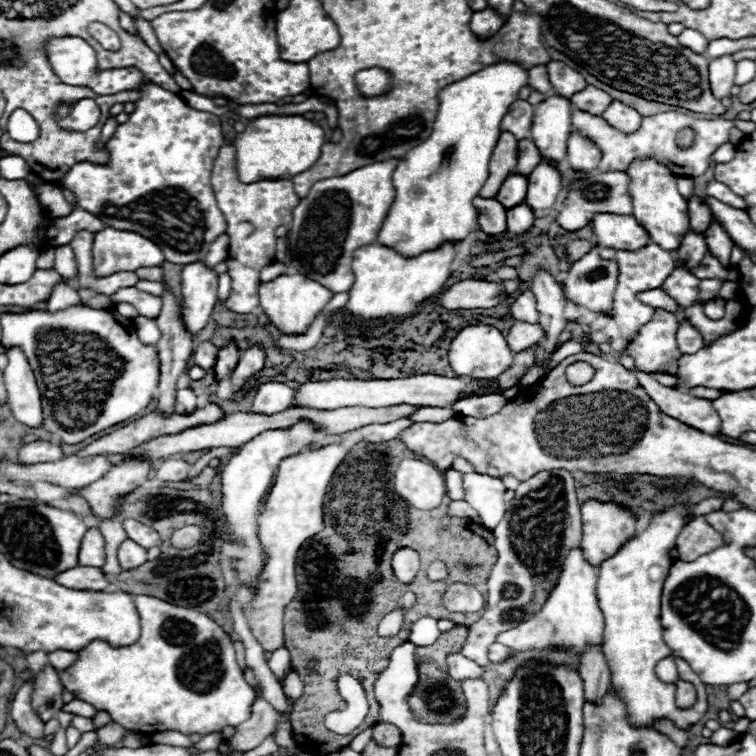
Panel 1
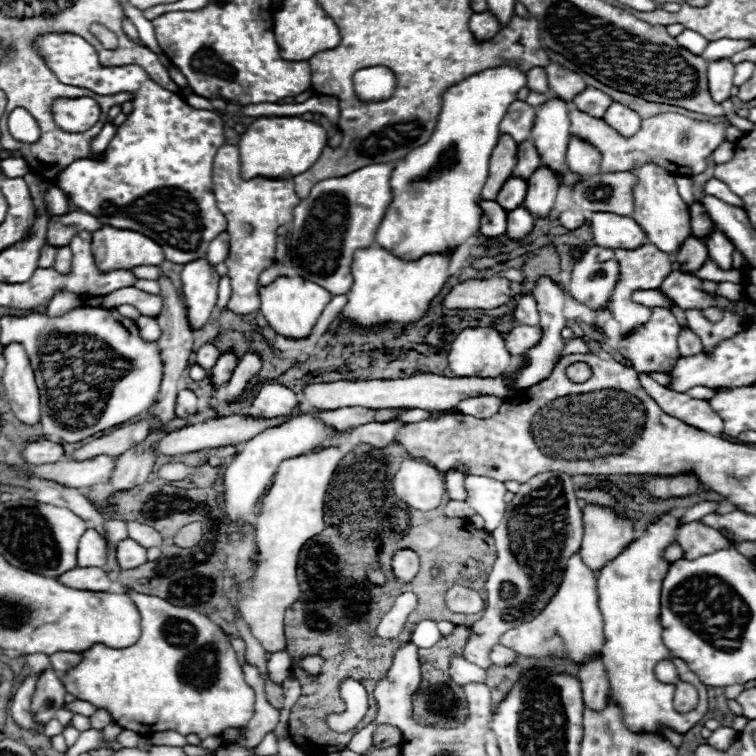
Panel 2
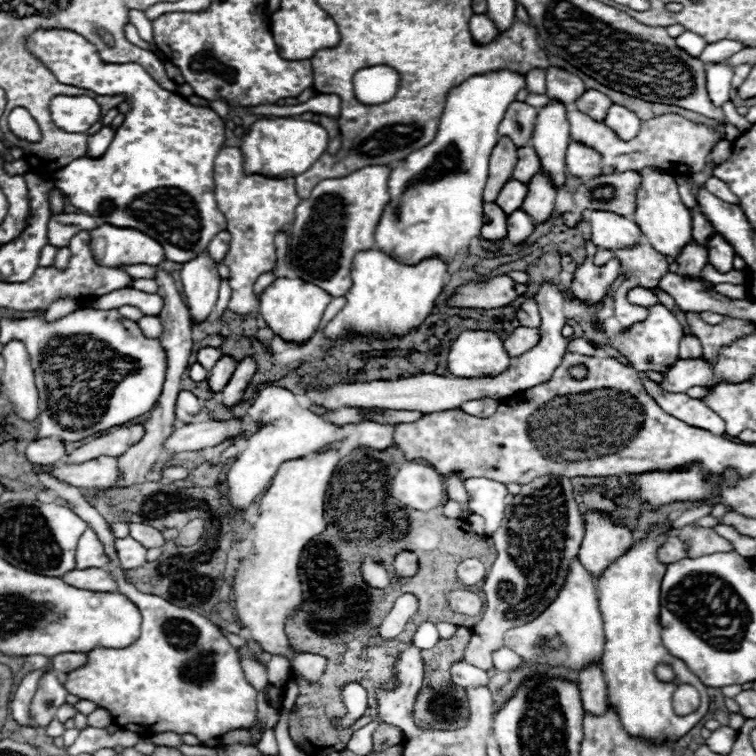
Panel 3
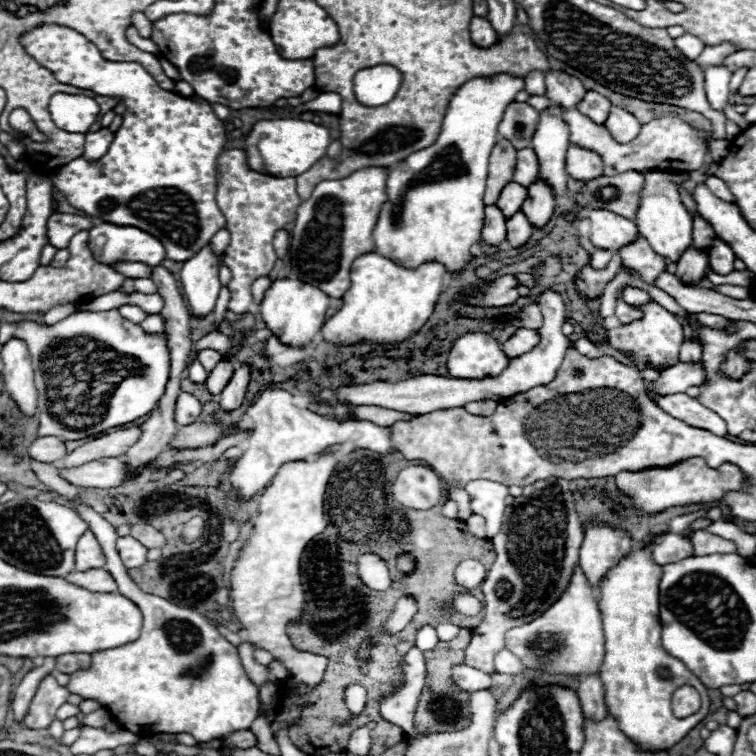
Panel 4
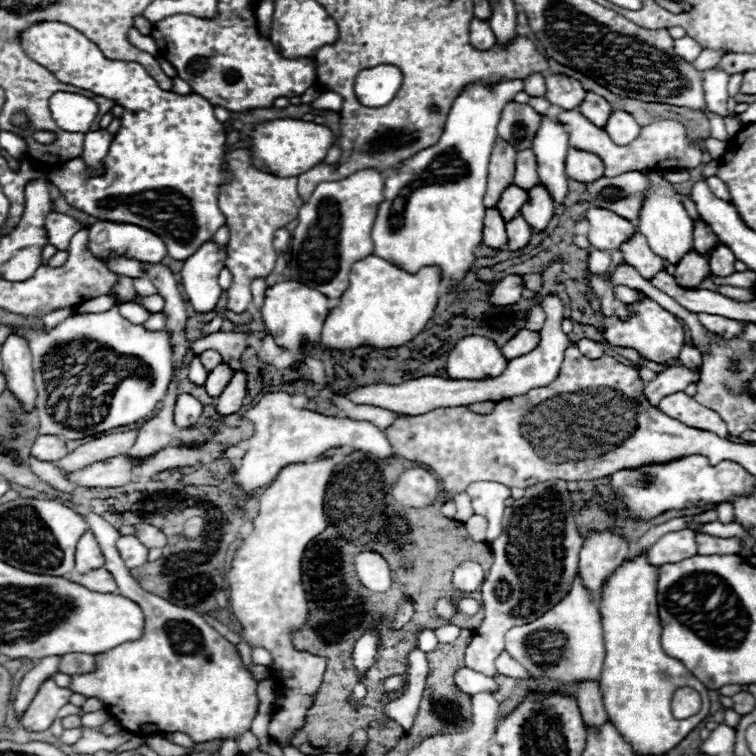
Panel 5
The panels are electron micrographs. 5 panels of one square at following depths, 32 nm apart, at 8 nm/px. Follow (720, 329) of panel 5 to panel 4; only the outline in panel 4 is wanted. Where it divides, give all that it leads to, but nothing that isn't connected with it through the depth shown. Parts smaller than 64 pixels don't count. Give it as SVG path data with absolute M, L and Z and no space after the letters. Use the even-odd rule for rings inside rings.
M700 312L700 314L698 314L698 320L700 320L704 326L708 326L708 328L724 328L724 326L728 324L726 318L714 316L714 314L706 314L706 312Z

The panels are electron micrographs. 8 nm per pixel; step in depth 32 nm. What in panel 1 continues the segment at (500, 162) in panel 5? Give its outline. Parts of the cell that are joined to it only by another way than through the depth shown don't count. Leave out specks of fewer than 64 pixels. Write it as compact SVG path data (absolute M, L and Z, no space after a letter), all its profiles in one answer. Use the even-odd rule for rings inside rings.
M502 132L490 158L490 176L480 190L482 198L496 198L502 182L512 174L516 158L518 158L518 140L510 132Z

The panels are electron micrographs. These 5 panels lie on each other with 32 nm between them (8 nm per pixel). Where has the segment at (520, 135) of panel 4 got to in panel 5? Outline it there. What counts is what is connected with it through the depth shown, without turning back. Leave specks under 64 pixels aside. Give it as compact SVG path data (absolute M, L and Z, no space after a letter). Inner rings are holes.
M510 102L502 110L502 120L498 122L498 136L512 144L518 152L532 146L532 140L540 128L540 114L528 104Z

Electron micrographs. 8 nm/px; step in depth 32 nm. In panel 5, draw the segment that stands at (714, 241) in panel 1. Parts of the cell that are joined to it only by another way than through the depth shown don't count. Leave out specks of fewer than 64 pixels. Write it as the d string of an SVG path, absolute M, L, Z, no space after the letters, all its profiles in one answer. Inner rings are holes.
M718 242L714 252L712 252L712 256L710 256L710 274L722 276L722 278L730 276L730 274L736 272L734 270L734 262L736 262L736 258L734 258L732 250Z

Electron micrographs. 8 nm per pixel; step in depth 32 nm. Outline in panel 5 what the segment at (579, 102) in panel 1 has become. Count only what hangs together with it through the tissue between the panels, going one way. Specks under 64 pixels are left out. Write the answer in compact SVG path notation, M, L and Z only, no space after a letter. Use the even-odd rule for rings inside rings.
M588 92L586 98L584 98L584 102L580 104L580 112L588 120L592 120L592 124L598 124L598 128L604 128L606 122L608 122L608 118L610 118L612 108L610 108L610 104L602 96L598 96L594 92Z

